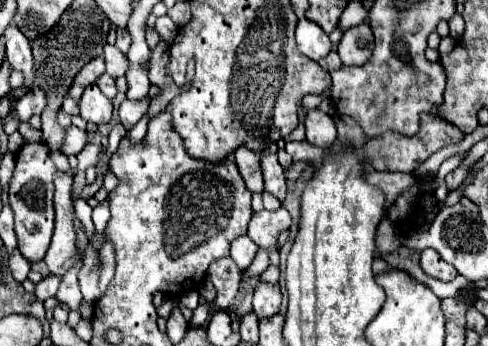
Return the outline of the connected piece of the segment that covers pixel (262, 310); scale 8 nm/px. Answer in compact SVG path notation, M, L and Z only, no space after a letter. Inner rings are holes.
M258 284L254 290L254 302L252 302L254 314L258 316L258 320L278 314L280 300L282 300L282 294L280 294L278 284L274 284L274 286L272 284Z

